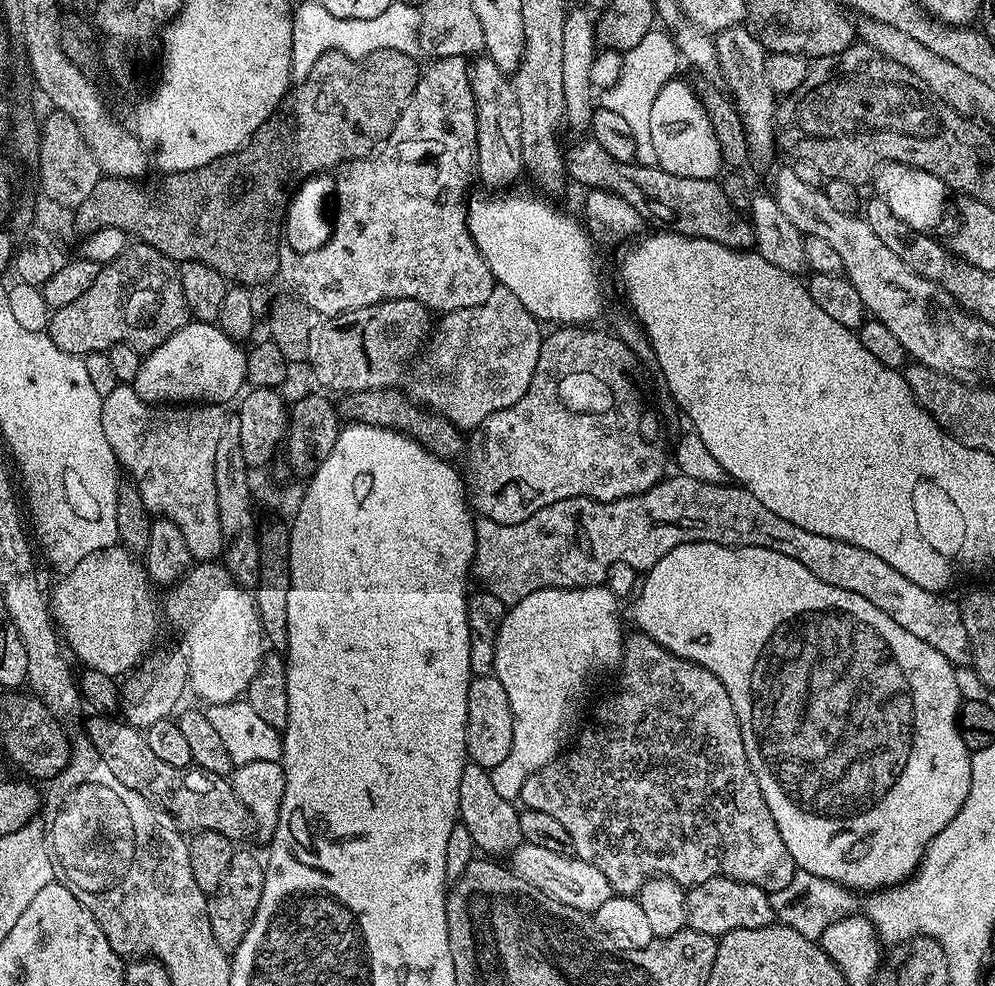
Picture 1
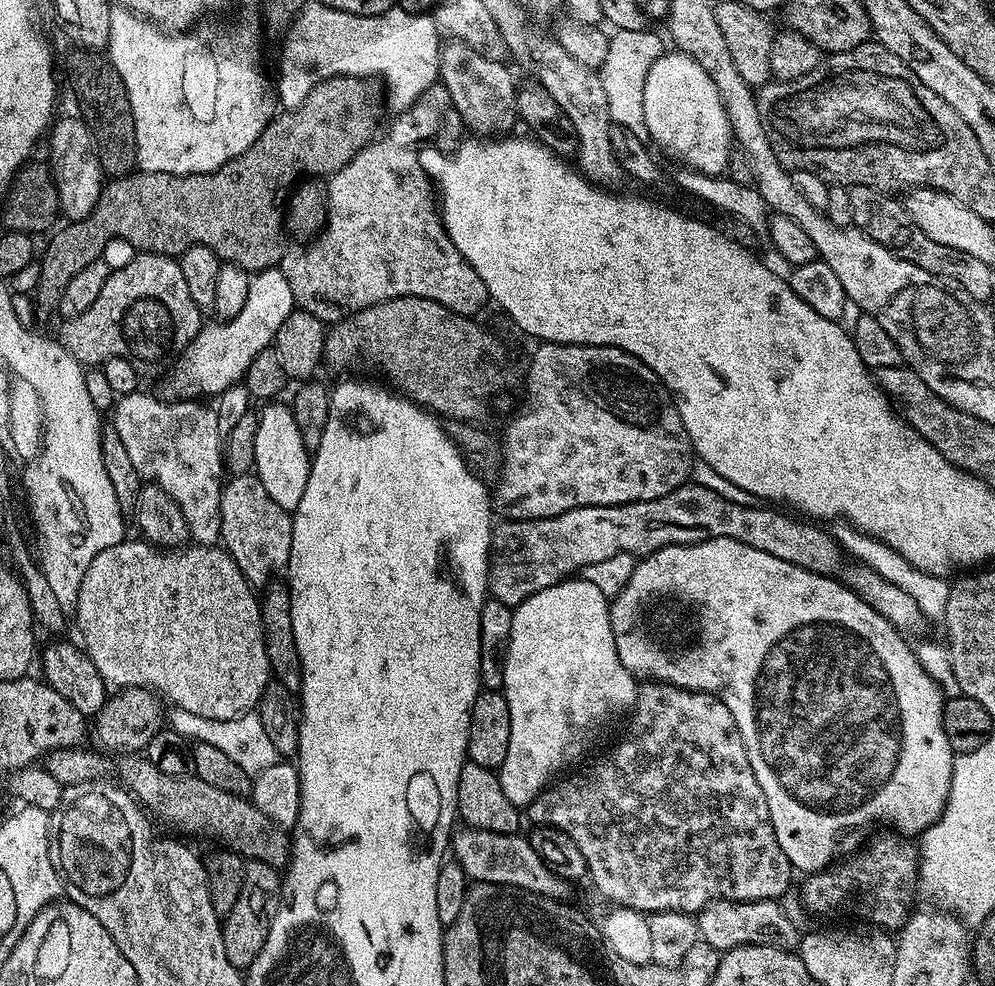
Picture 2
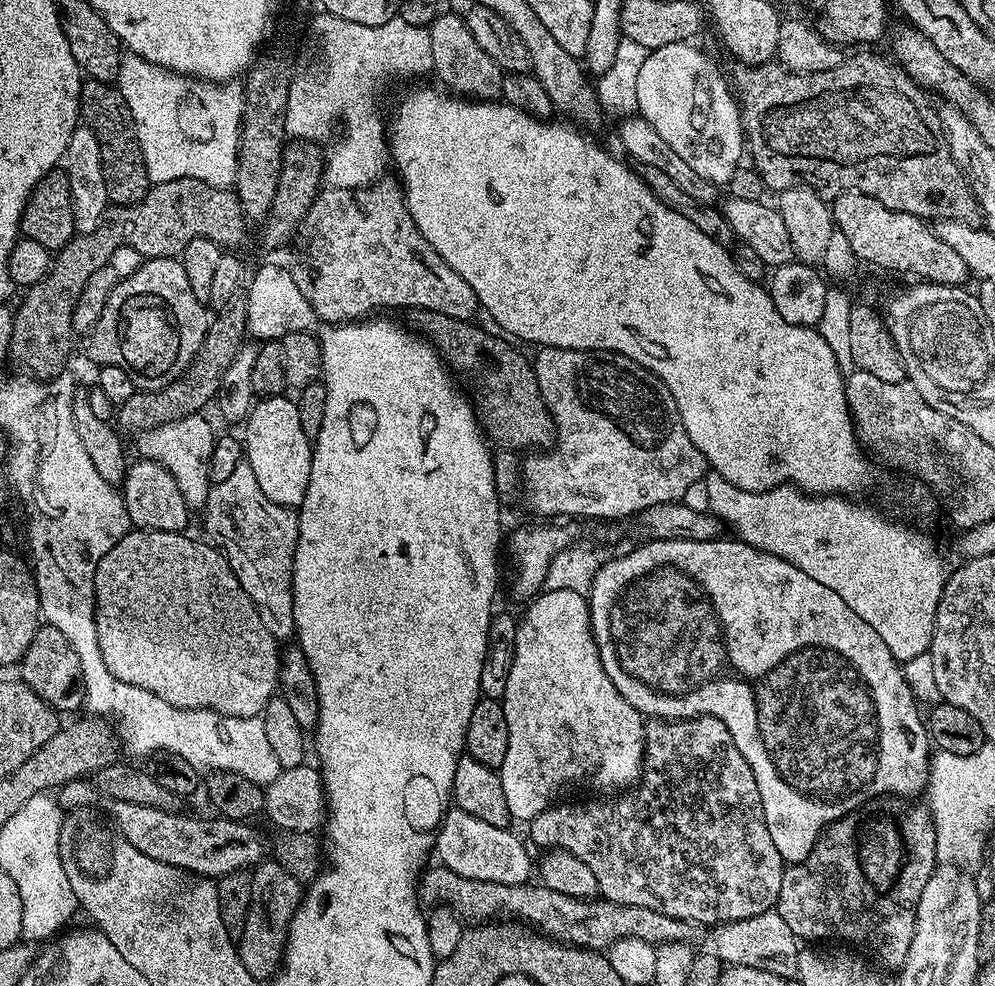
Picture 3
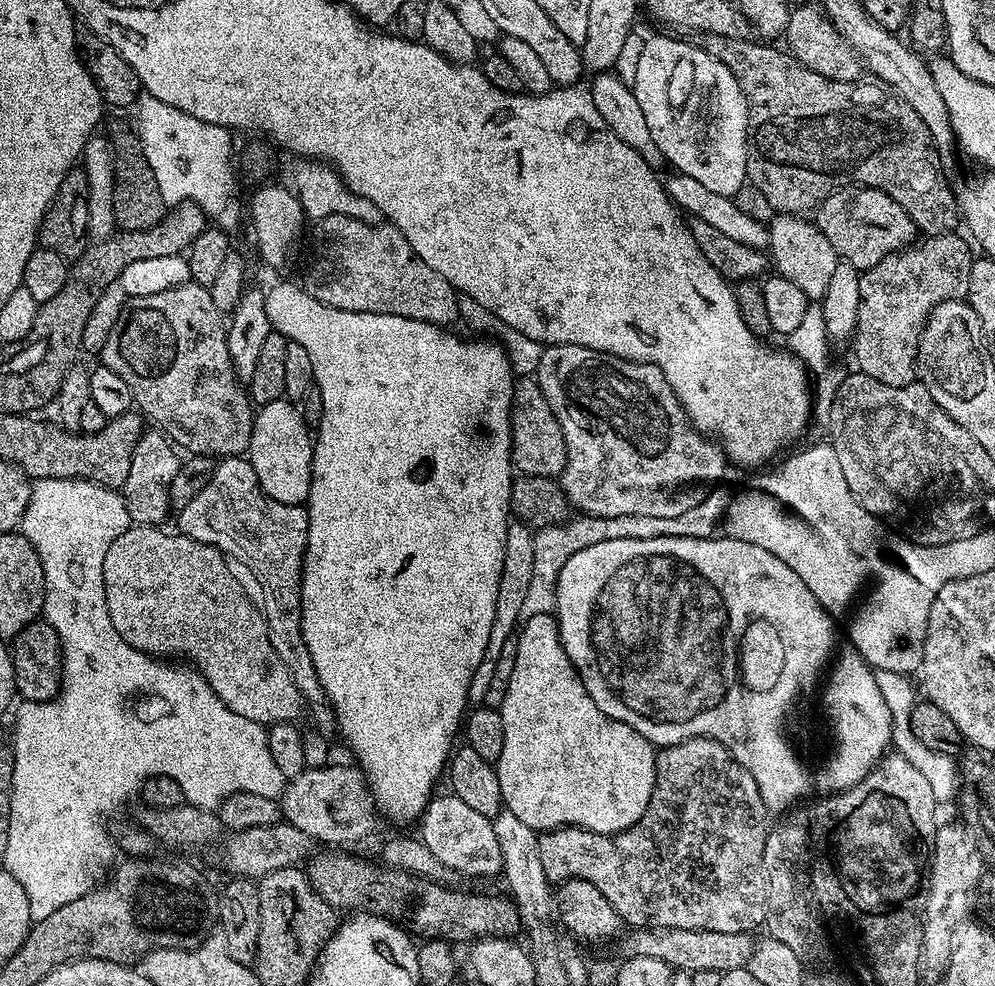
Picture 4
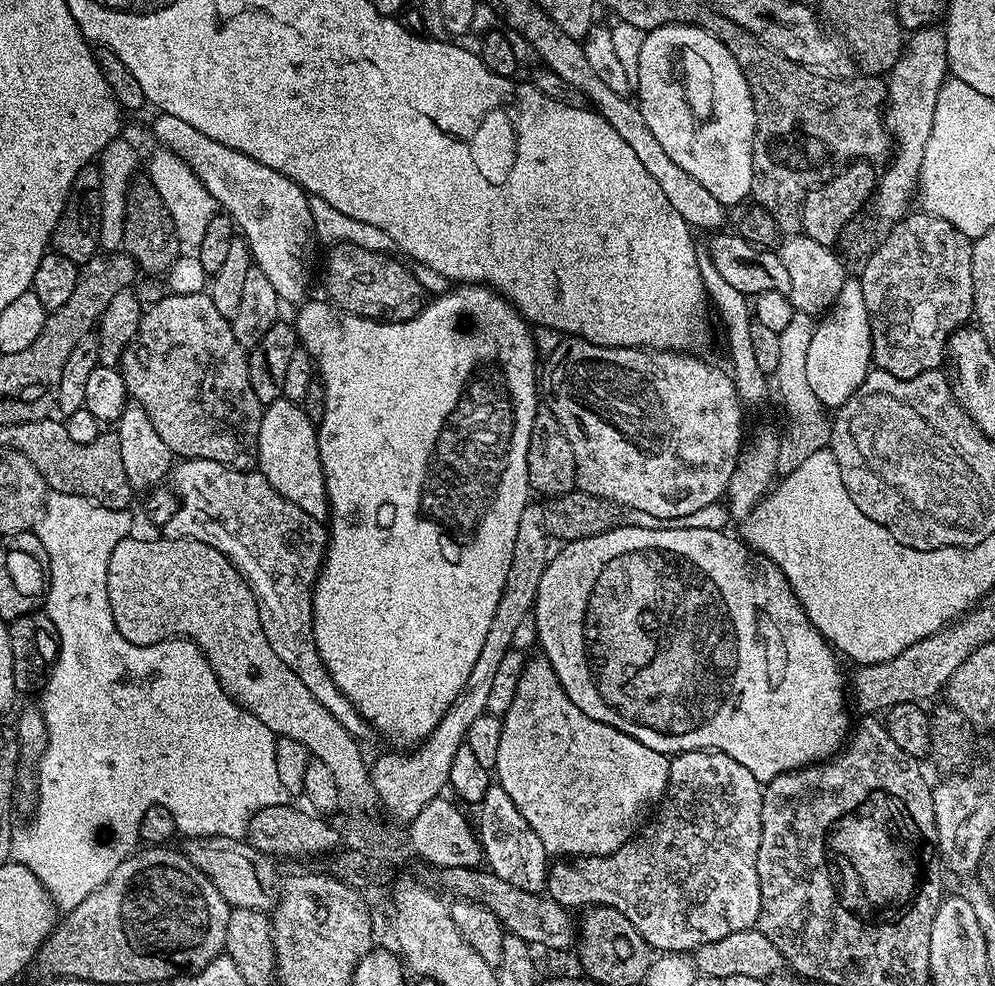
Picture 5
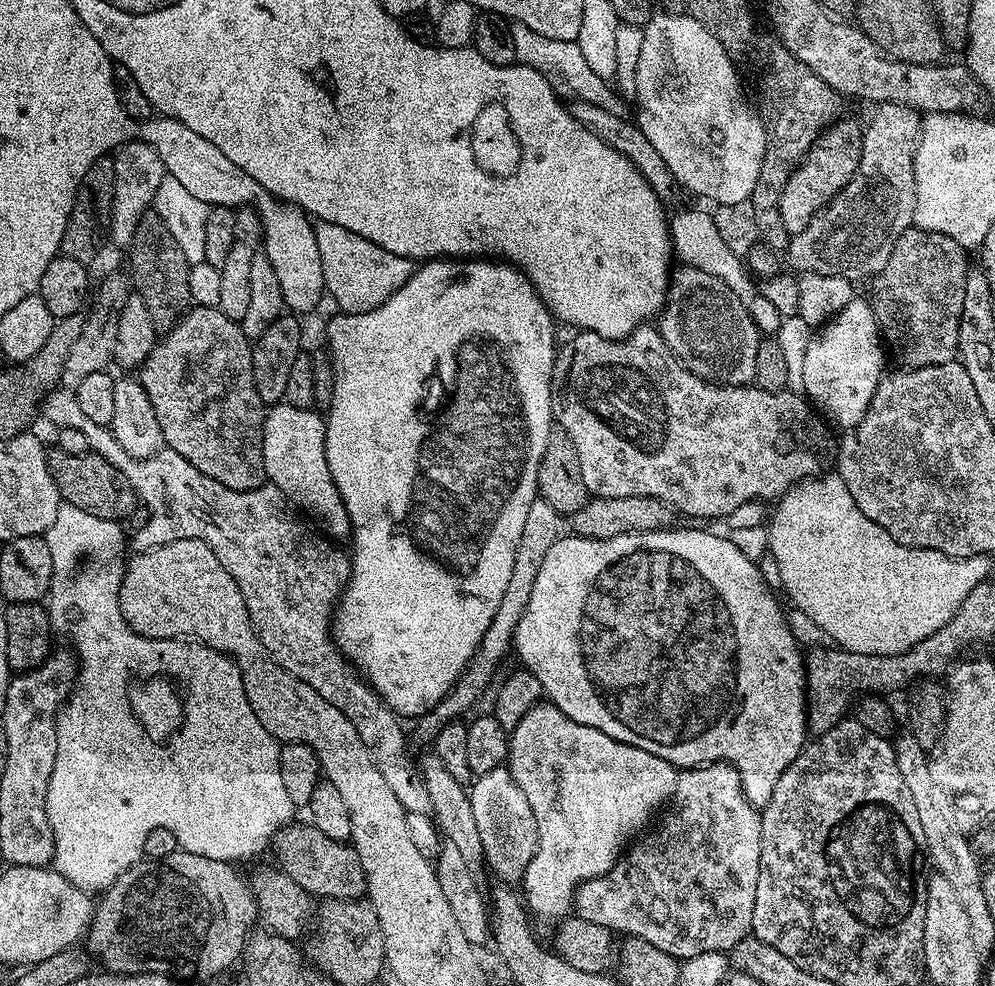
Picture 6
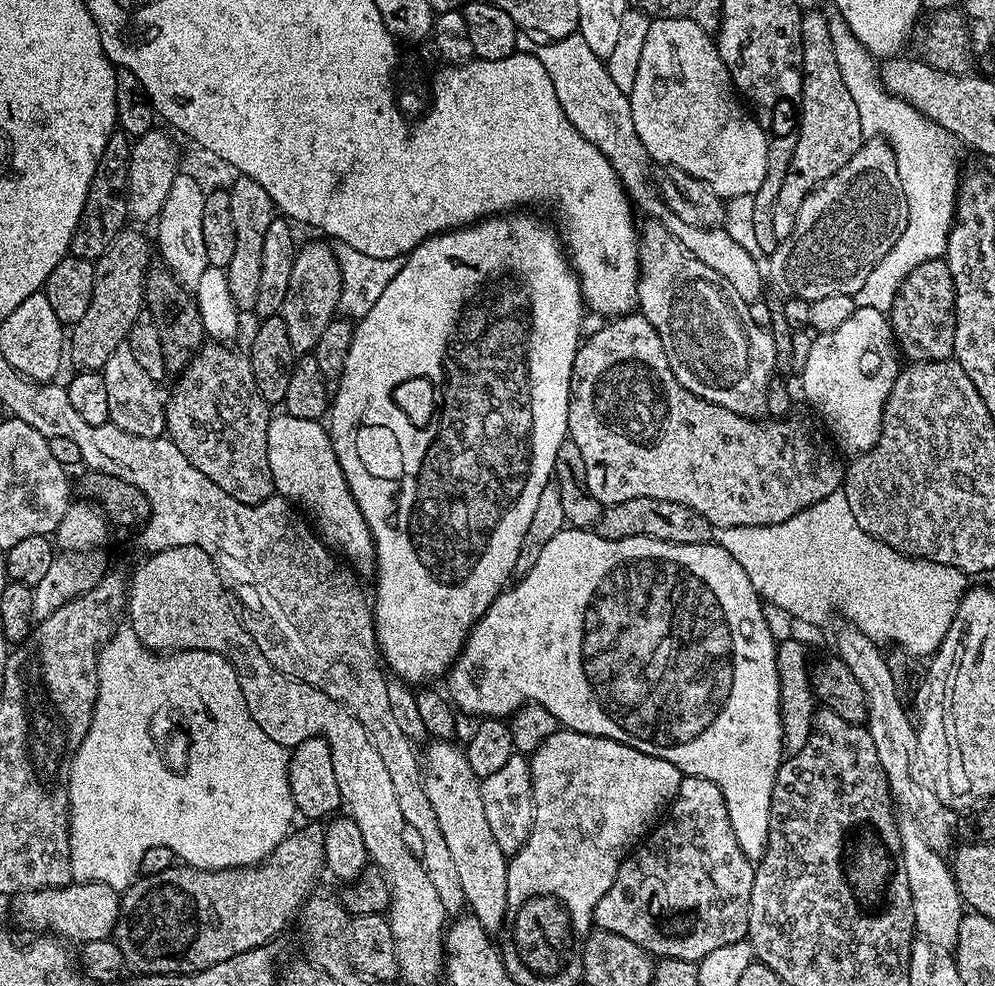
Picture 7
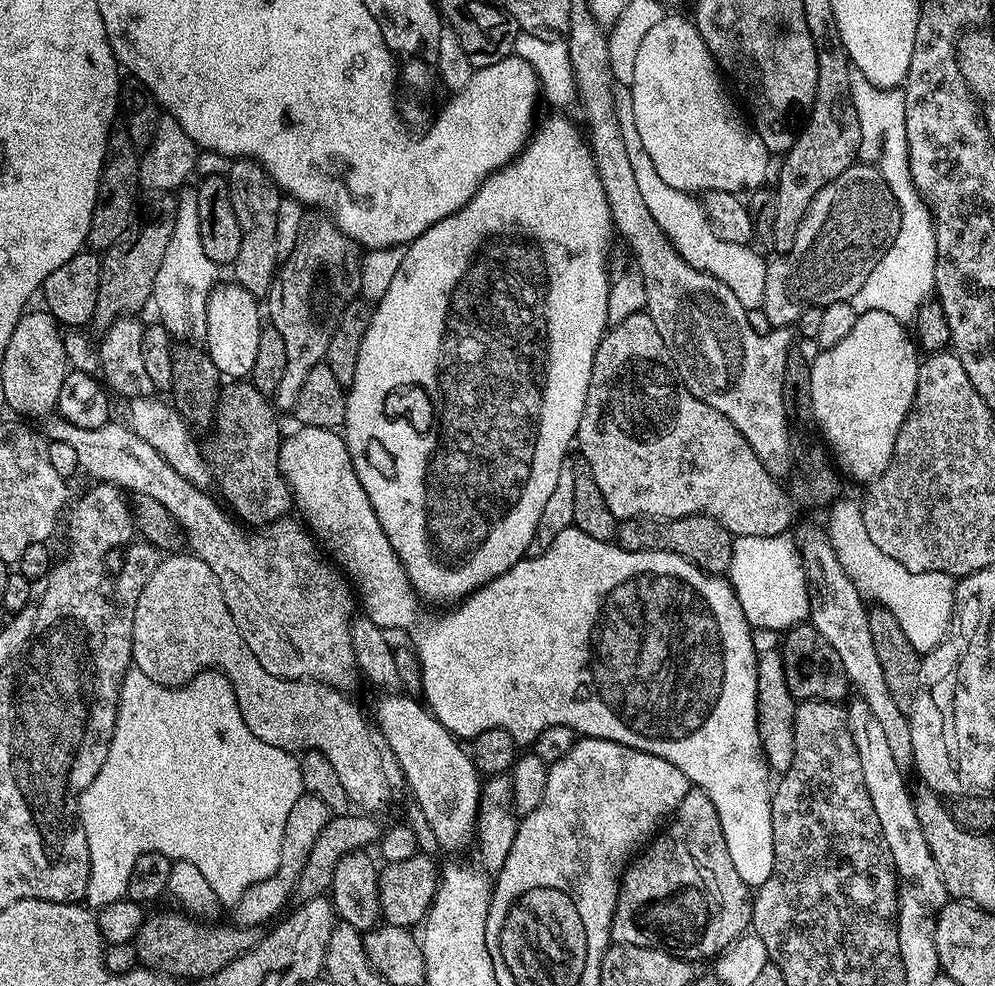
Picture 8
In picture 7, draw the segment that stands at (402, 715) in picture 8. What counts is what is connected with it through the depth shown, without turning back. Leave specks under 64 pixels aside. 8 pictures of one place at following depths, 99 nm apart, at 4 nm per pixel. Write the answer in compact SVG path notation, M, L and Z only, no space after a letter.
M437 741L429 743L427 748L428 753L423 753L422 756L426 796L430 798L430 806L434 806L442 838L453 855L458 878L462 881L467 911L478 918L482 930L490 934L503 933L508 918L508 858L502 854L487 823L480 790L481 779L474 774L463 749L454 747L453 743Z

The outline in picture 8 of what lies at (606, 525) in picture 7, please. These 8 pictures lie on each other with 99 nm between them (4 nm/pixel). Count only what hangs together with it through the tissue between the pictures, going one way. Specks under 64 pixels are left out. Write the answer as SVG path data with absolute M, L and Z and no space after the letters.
M683 516L673 520L637 518L625 520L616 529L615 543L622 548L662 548L665 552L679 552L697 564L703 572L727 573L730 566L733 535L709 516Z

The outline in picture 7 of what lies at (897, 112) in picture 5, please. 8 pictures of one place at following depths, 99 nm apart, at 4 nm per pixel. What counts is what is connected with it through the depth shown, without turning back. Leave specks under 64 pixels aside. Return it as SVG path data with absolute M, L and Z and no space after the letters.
M884 138L865 139L864 147L856 151L854 158L850 158L842 170L821 180L808 193L796 215L791 237L777 243L774 254L767 257L767 279L784 298L813 302L831 296L855 297L856 292L866 286L870 270L874 270L890 250L894 250L898 238L902 238L902 230L906 230L907 221L906 194L902 190L902 178L898 176L898 162L891 144Z

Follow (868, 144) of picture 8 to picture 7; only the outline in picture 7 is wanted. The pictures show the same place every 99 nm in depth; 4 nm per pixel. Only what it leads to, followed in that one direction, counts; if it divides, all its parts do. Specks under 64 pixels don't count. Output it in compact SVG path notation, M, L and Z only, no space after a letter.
M835 10L829 11L827 17L834 58L838 58L842 82L846 82L846 90L850 90L854 97L854 106L858 106L858 118L862 118L865 137L886 137L894 150L898 176L902 178L902 190L906 194L908 221L906 230L902 230L902 238L898 238L894 250L890 250L890 254L886 254L886 258L882 258L874 270L870 270L866 286L862 286L862 290L855 295L856 307L888 314L904 279L927 260L941 259L948 249L948 235L956 219L956 193L962 183L960 160L956 157L958 141L951 132L914 110L914 106L886 92L880 83L877 61L858 42L848 28L847 21Z

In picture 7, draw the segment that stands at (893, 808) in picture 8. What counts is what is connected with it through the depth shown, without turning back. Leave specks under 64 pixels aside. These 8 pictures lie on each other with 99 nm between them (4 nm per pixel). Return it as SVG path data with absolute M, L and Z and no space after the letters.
M904 818L899 821L899 825L902 858L906 870L906 882L910 882L916 932L938 949L955 949L960 920L966 914L966 905L960 898L960 891L952 876L949 861L941 853L935 852L930 842L926 842L926 838L922 838L916 820Z

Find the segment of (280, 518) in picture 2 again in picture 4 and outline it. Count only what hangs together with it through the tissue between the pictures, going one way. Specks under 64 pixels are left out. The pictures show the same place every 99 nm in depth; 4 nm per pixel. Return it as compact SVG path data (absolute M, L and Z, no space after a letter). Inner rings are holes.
M244 456L223 457L204 480L202 490L190 504L178 512L179 531L203 544L219 548L225 557L237 560L248 568L264 595L262 611L268 624L268 637L278 650L278 658L290 670L294 686L310 705L321 729L331 729L336 723L332 706L324 699L322 682L314 670L310 650L306 650L300 625L300 583L308 541L308 509L298 504L274 502L260 489L251 462ZM220 464L220 465L219 465ZM233 556L233 557L232 557ZM312 703L312 704L311 704Z

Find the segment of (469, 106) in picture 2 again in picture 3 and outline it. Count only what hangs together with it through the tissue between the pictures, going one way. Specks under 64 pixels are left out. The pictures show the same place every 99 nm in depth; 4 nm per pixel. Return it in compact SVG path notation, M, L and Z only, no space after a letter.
M451 10L445 13L445 16L444 13L437 15L427 27L433 54L432 72L434 76L445 84L443 87L449 93L461 98L467 98L469 101L495 101L503 90L505 73L496 65L494 58L490 58L490 54L486 54L482 46L478 46L474 34L470 34L467 19Z

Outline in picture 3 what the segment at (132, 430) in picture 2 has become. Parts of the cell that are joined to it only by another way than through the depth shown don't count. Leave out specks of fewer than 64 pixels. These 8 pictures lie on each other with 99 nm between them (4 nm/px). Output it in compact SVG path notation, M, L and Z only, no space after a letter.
M197 414L178 418L177 421L168 420L165 424L145 428L139 433L136 448L139 455L146 460L160 464L178 482L178 490L182 490L182 498L189 509L203 509L208 501L210 491L209 465L212 462L212 452L218 440L212 437L212 428L204 421L203 415Z

